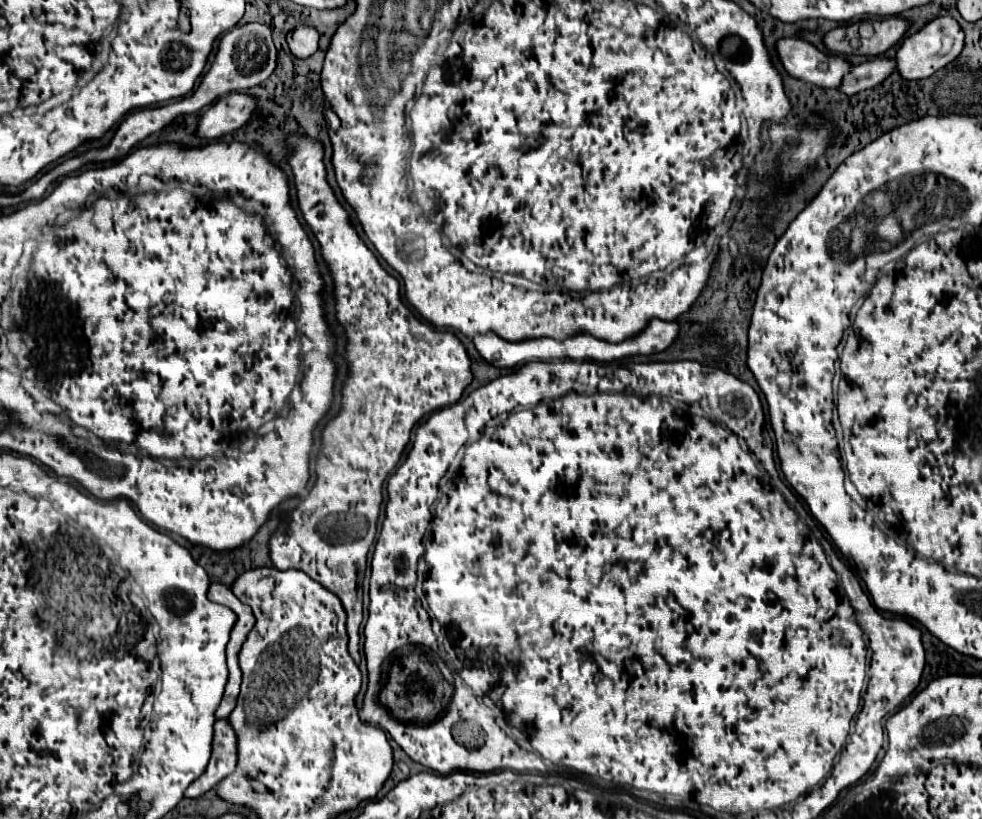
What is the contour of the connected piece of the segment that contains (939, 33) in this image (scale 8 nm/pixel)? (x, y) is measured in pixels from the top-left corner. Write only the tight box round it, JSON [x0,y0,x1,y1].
[894,17,964,81]

